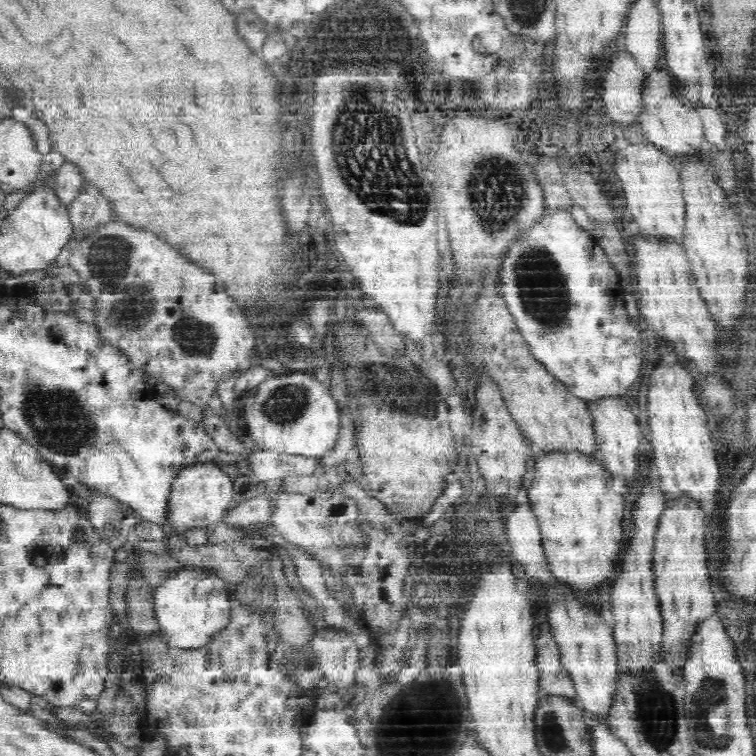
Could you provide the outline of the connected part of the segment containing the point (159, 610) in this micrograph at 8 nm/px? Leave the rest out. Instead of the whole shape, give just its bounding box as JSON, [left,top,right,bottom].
[153,566,233,648]

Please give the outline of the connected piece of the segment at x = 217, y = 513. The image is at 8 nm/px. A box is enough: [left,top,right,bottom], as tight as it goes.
[170,462,234,534]

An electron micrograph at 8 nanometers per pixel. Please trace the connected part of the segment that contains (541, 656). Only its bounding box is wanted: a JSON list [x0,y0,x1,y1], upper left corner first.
[535,633,576,700]

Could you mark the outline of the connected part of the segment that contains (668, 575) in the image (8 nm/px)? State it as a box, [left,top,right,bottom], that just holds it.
[652,499,716,676]

